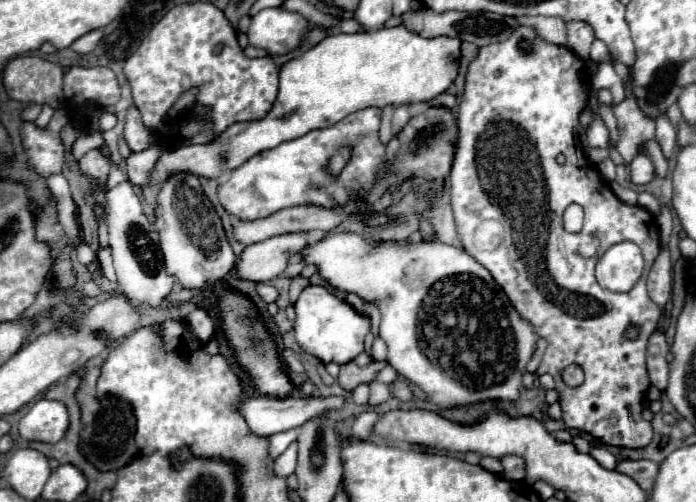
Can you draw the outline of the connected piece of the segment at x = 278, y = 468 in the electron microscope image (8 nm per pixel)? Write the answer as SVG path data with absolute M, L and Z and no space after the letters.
M292 442L292 444L288 446L288 450L286 450L284 454L280 454L280 456L272 462L272 472L274 472L276 476L282 476L282 478L294 474L294 468L296 468L296 452L298 452L298 444Z

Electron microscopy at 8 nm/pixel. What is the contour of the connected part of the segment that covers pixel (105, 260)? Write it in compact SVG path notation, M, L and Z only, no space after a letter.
M100 248L100 254L98 254L98 258L100 258L100 264L105 276L110 281L115 281L116 274L113 267L113 261L112 261L110 248Z

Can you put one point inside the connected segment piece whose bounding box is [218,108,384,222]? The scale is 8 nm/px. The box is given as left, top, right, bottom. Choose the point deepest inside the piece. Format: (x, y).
(294, 173)

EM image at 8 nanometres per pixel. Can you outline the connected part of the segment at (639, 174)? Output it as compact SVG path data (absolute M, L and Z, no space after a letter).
M638 154L630 162L630 176L634 184L648 184L654 178L654 164L646 154Z

